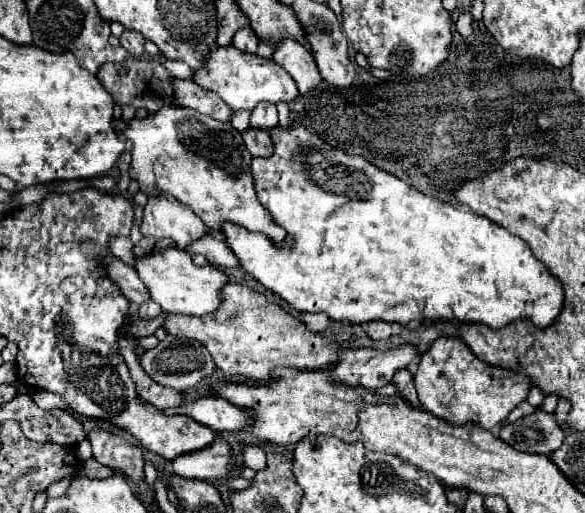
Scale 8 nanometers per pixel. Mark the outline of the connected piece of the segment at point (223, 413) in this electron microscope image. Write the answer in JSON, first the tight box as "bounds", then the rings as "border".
{"bounds":[166,397,252,431],"border":[[[200,397],[194,403],[180,405],[172,411],[166,411],[166,413],[186,415],[186,417],[190,417],[190,419],[194,419],[214,431],[248,429],[250,427],[248,421],[252,421],[252,417],[248,417],[248,411],[242,411],[242,409],[238,409],[218,397]]]}

